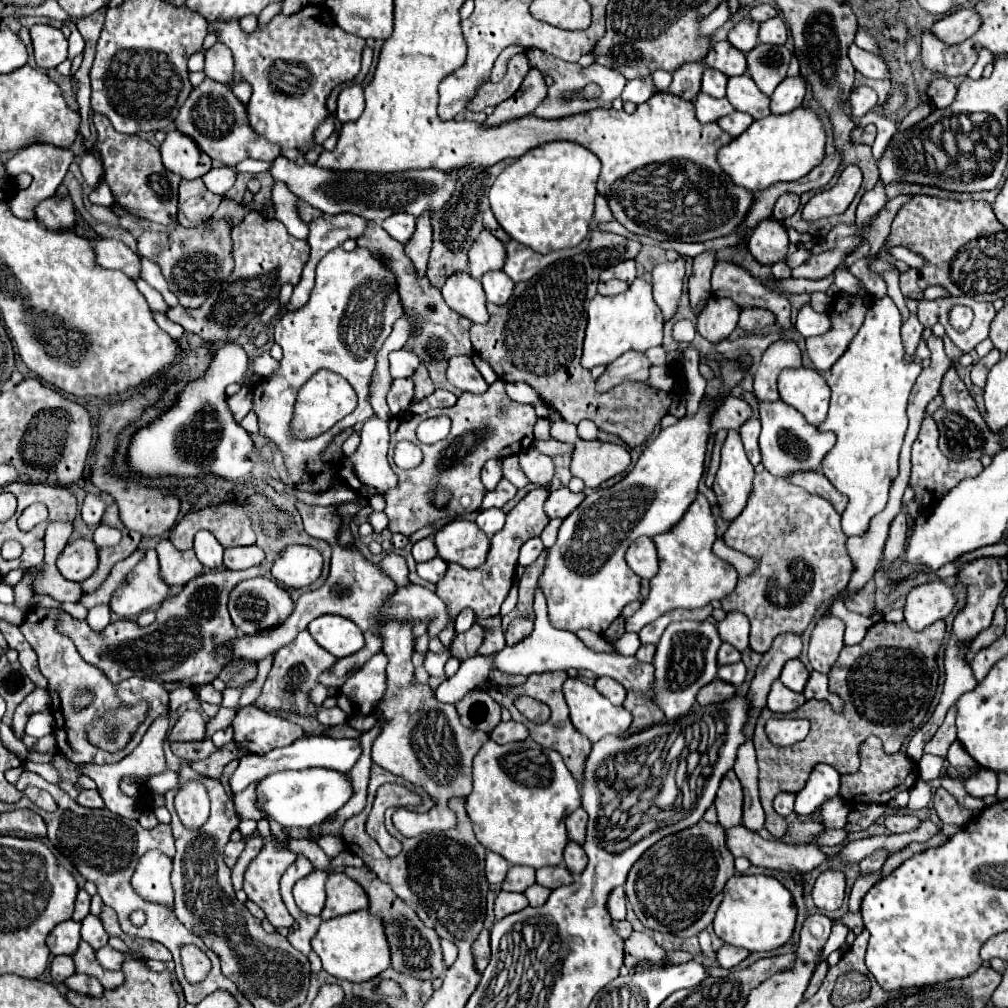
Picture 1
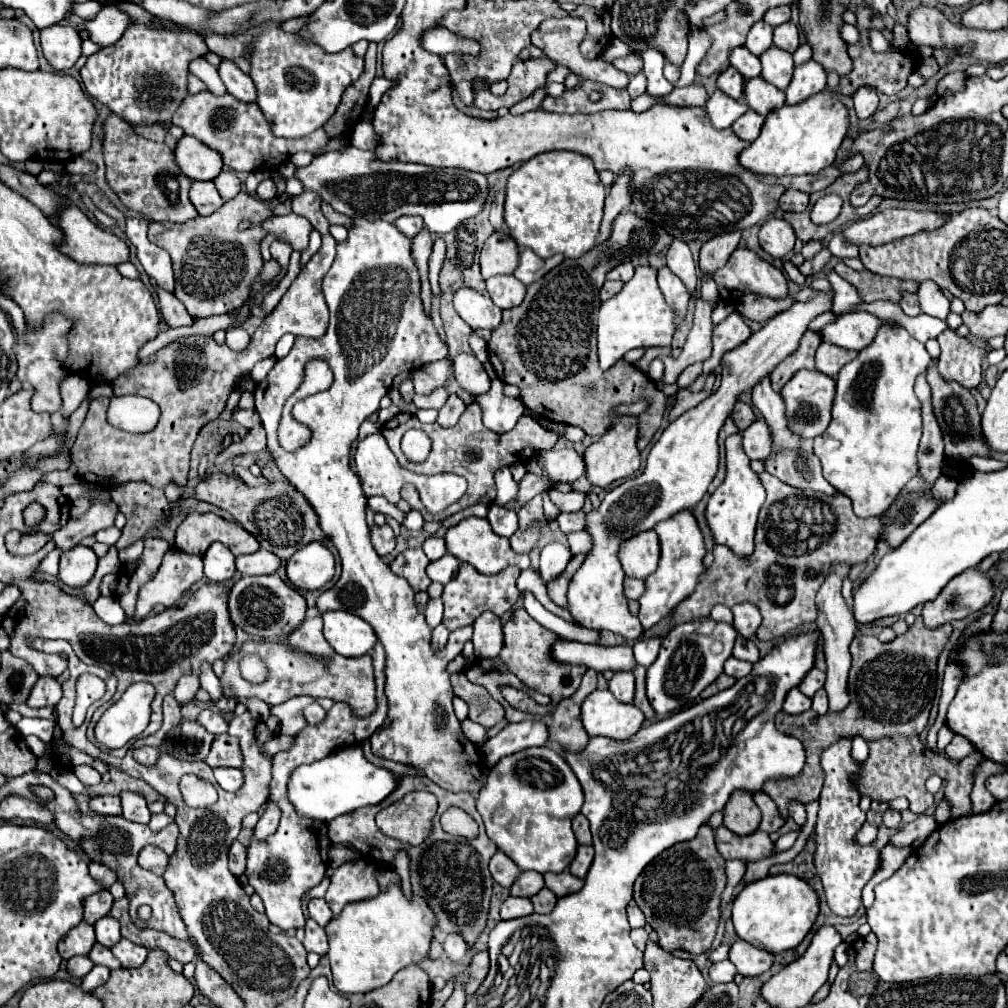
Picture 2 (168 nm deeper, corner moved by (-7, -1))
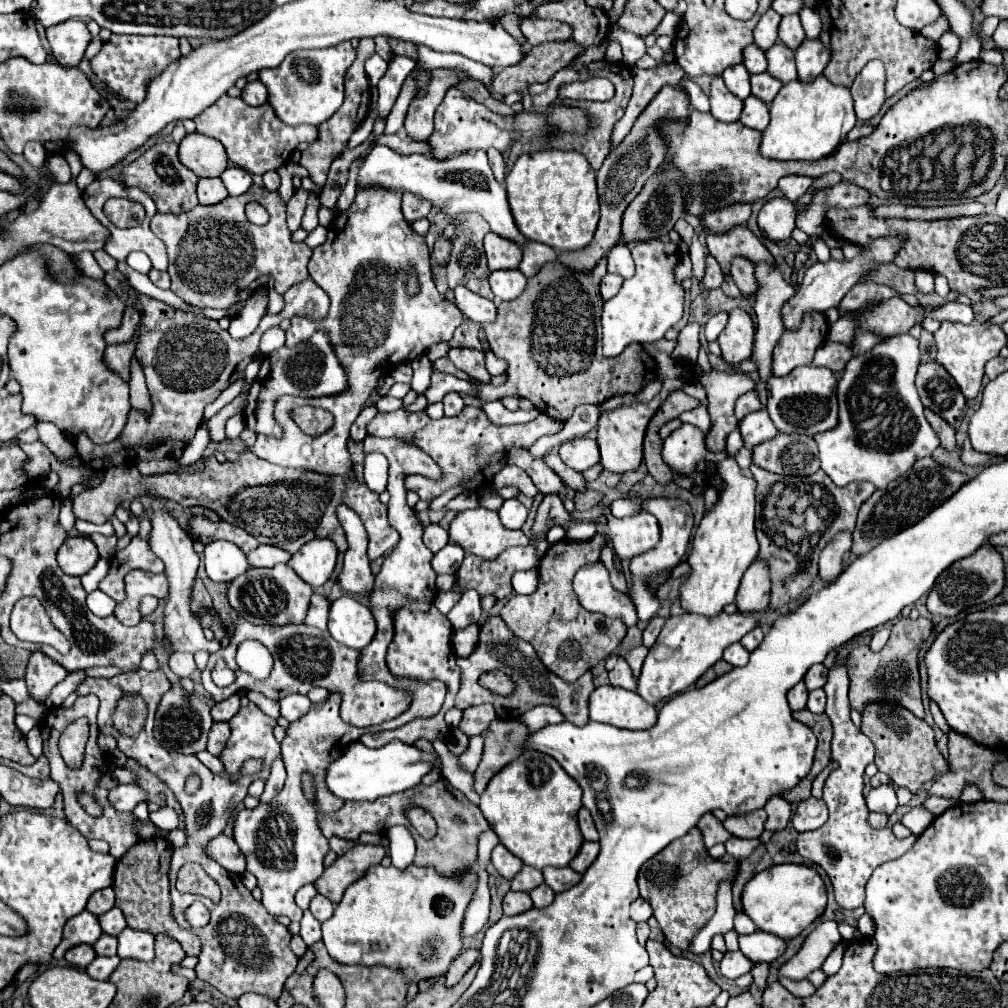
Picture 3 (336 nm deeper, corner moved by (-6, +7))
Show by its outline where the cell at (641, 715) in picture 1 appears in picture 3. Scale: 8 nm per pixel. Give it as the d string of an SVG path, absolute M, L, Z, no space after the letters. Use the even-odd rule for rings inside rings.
M637 646L637 648L633 648L631 652L627 652L627 654L625 654L625 660L627 660L627 662L629 662L629 666L633 668L635 678L637 678L637 674L639 674L641 666L643 666L643 660L645 660L647 652L649 652L649 650L647 650L645 646Z

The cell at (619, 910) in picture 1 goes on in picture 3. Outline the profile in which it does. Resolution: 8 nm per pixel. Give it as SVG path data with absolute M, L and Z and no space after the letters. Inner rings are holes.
M637 898L637 900L631 904L631 918L633 918L635 922L645 922L645 920L649 920L651 916L653 916L653 908L651 908L651 904L649 904L647 900Z

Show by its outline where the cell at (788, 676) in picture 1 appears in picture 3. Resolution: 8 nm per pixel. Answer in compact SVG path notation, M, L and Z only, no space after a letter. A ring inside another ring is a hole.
M817 664L817 666L811 666L803 678L807 690L817 690L817 688L823 688L825 682L827 682L827 674L829 670L823 666L823 664Z

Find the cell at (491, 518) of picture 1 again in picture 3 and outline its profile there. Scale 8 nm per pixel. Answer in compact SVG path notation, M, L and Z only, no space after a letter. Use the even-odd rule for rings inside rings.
M517 498L505 500L499 510L499 518L501 518L503 526L511 528L511 530L519 530L525 524L527 514L529 514L529 510Z

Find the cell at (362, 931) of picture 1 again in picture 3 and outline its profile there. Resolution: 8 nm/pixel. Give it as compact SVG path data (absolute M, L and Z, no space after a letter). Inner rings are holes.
M381 864L371 866L365 876L347 888L341 904L335 908L335 914L323 922L323 942L329 956L343 964L381 964L391 970L401 970L409 982L427 978L439 980L447 974L451 962L463 950L461 924L475 888L477 872L473 868L465 868L457 876L441 876L433 866L411 864L405 870L397 870L395 866L385 868Z

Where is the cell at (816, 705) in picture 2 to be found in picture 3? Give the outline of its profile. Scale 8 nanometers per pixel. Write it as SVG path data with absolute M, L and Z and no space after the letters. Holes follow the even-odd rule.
M813 690L809 692L809 702L807 702L807 708L815 714L823 714L825 712L825 690Z

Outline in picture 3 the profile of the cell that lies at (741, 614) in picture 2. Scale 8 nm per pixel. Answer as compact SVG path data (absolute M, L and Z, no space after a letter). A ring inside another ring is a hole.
M755 558L753 564L743 574L741 586L737 590L737 608L739 612L759 612L769 606L769 592L771 592L771 580L769 580L769 564L761 558Z

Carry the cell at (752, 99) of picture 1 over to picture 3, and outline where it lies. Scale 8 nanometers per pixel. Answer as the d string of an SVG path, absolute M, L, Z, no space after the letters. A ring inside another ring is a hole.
M763 72L763 74L753 74L751 76L751 90L753 90L753 96L765 100L767 104L777 96L777 92L781 90L781 82L777 78L773 78L771 74Z

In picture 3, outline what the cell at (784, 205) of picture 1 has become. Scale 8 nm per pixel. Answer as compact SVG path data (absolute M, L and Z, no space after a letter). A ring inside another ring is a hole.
M791 174L791 176L785 176L779 180L779 190L783 192L783 196L787 196L791 202L797 202L799 196L803 196L807 192L807 188L811 186L811 178L809 176L797 176L797 174Z

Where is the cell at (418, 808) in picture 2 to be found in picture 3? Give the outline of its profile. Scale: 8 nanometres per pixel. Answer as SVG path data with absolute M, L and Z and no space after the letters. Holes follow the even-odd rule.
M411 808L411 810L409 810L409 820L411 820L413 828L415 828L423 838L433 838L433 836L435 836L433 818L431 818L423 808Z

